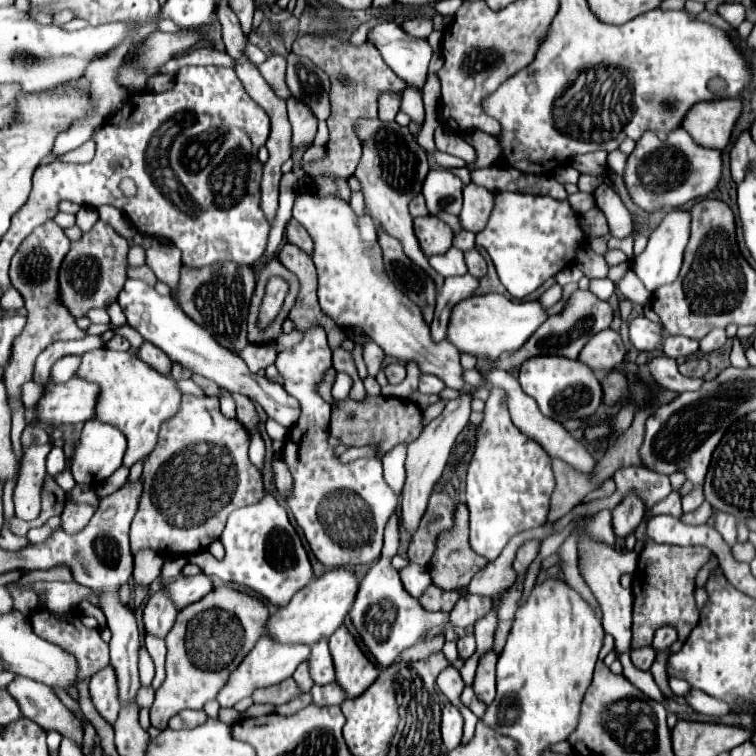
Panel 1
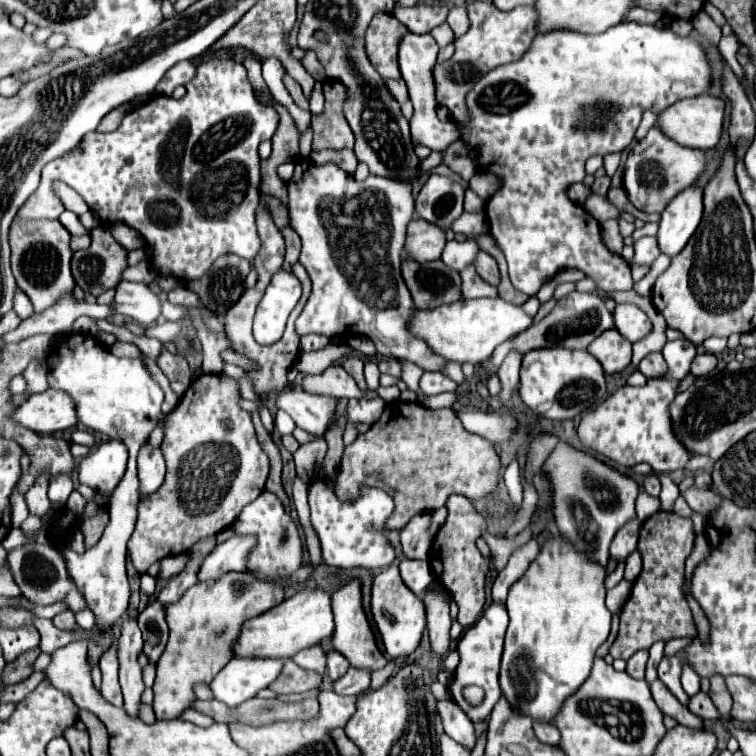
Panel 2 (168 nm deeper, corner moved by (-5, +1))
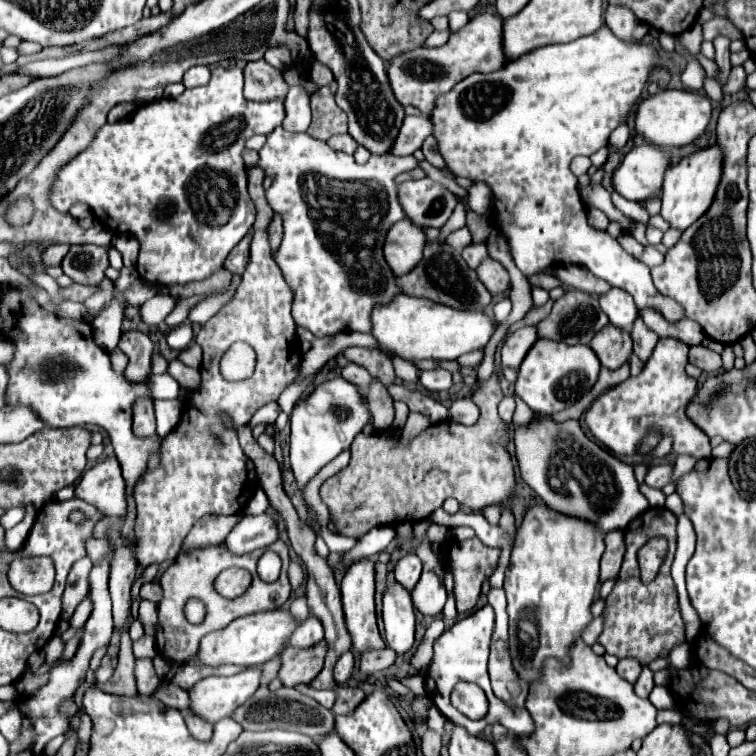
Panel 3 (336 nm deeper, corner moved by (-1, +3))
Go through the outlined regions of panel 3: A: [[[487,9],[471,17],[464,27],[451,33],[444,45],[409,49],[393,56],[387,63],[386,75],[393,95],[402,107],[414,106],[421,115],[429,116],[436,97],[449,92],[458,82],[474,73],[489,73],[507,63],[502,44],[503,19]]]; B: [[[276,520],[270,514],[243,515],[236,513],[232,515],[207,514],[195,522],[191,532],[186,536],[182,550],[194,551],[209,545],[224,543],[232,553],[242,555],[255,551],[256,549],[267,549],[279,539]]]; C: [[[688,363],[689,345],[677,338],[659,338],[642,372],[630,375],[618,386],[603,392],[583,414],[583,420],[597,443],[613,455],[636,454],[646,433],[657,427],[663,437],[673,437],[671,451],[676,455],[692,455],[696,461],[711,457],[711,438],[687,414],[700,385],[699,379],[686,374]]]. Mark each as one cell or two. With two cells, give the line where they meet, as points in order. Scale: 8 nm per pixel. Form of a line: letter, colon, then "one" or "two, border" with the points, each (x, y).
A: one
B: two, border (243, 515), (227, 533), (223, 542)
C: one

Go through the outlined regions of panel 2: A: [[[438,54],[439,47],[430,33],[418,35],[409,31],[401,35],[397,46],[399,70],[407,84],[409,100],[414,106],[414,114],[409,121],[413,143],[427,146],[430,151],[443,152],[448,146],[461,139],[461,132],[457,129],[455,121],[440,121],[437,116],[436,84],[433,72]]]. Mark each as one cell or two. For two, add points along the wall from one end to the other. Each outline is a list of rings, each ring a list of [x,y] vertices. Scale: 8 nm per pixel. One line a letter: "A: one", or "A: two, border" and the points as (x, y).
A: one

